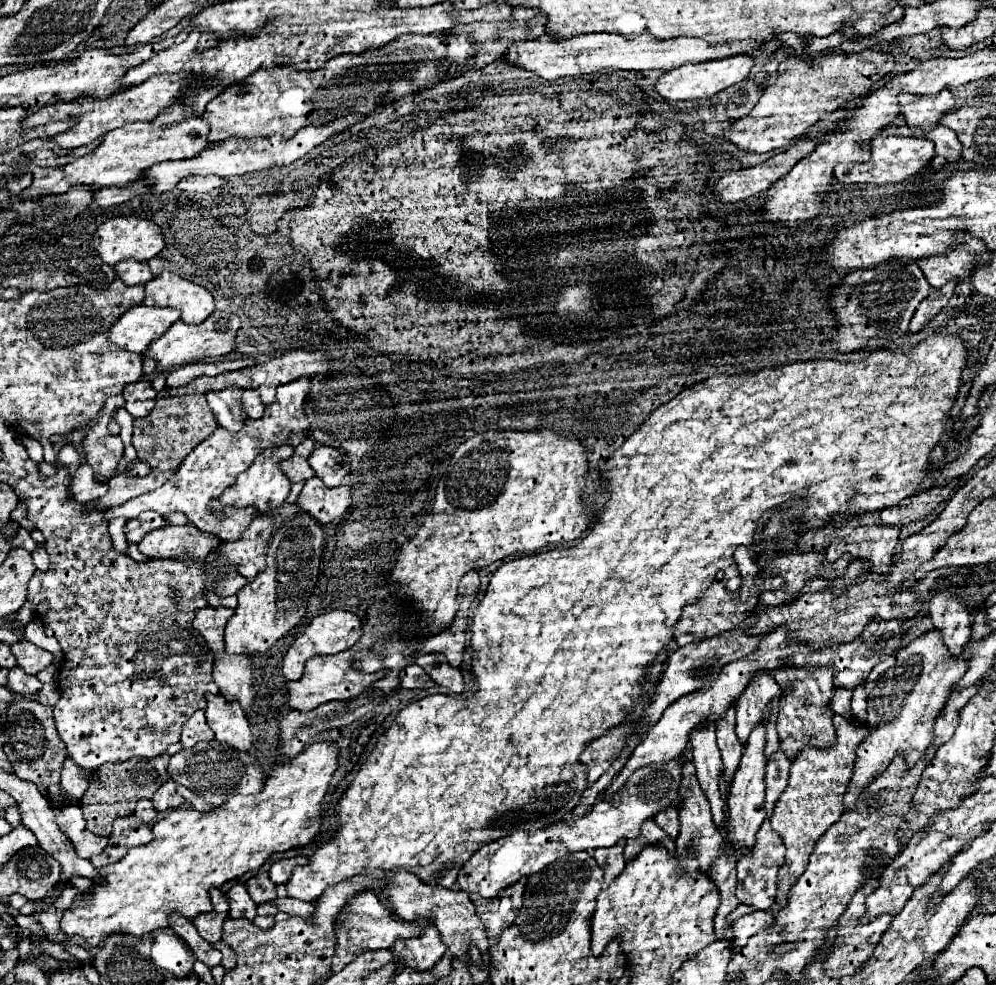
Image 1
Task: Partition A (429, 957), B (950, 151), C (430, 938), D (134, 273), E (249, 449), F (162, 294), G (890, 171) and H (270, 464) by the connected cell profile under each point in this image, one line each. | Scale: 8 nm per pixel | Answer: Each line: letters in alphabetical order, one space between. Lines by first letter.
A C
B
D
E
F
G
H

